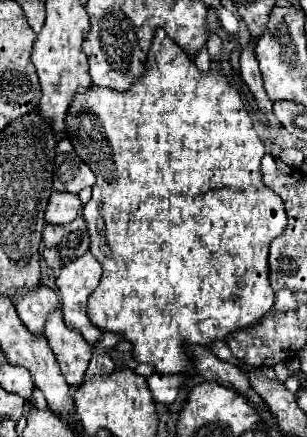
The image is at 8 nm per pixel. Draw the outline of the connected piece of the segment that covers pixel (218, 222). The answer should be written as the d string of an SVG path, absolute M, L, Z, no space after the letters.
M155 35L155 41L145 61L143 77L133 81L131 89L127 91L115 91L115 89L91 85L89 91L77 93L67 111L65 133L75 153L83 161L87 161L87 165L97 177L97 183L93 185L93 197L83 207L83 217L87 221L89 239L91 239L89 251L101 261L103 277L97 289L89 295L87 313L99 329L117 331L127 341L131 341L135 347L135 359L139 363L149 363L159 373L189 373L191 367L189 367L183 343L209 345L213 339L227 339L231 331L253 325L273 307L273 289L267 277L267 253L269 253L269 243L275 237L279 237L287 225L285 205L281 197L263 183L261 159L265 155L265 143L253 129L253 119L249 111L245 109L241 93L237 91L237 87L233 87L233 83L229 81L229 77L225 75L221 67L199 71L195 61L171 37L165 37L165 41L159 41L159 35Z

